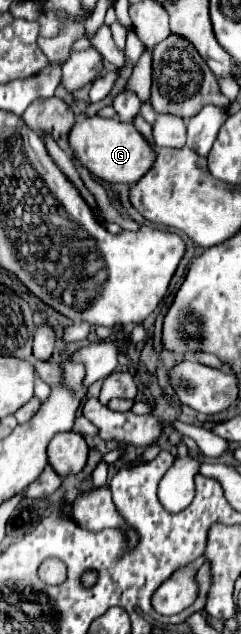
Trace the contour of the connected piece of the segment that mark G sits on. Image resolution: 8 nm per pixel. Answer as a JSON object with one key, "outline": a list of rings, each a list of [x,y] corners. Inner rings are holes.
{"outline":[[[102,116],[84,118],[76,122],[70,132],[70,148],[76,152],[76,158],[90,170],[90,174],[108,180],[108,182],[126,182],[136,184],[148,168],[156,162],[156,152],[148,138],[144,138],[134,124],[124,124],[116,118],[106,120]]]}

